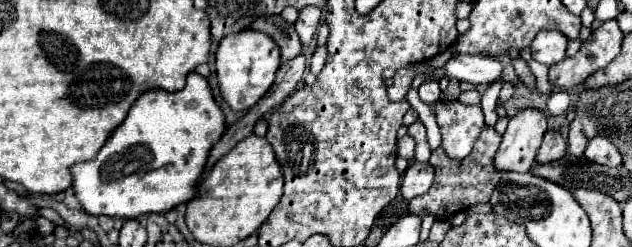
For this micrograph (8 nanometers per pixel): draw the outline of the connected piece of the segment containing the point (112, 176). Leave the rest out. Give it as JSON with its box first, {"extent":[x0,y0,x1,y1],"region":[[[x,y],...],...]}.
{"extent":[70,73,224,219],"region":[[[190,73],[186,87],[180,91],[146,91],[146,95],[140,95],[140,99],[130,107],[120,127],[108,135],[98,155],[90,163],[76,163],[70,167],[74,195],[90,215],[136,219],[146,213],[166,213],[196,195],[194,185],[204,169],[208,151],[222,137],[224,129],[224,113],[216,105],[208,81],[198,73]]]}

